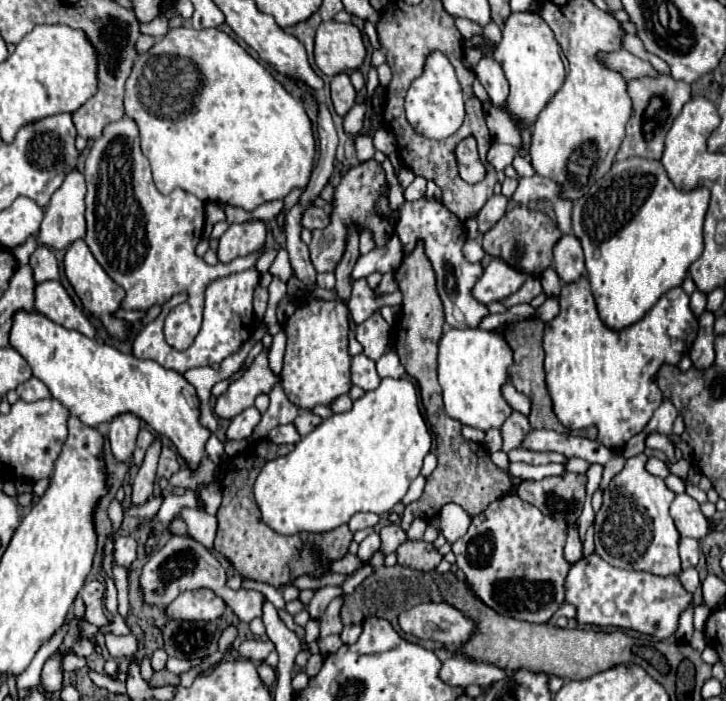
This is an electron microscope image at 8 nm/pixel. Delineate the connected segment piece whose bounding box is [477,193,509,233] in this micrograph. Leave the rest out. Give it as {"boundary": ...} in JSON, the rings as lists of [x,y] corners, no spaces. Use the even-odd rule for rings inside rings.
{"boundary":[[[497,193],[493,197],[489,197],[489,201],[483,205],[483,209],[477,213],[477,223],[481,233],[485,233],[487,229],[491,229],[507,211],[507,203],[509,199],[503,193]]]}

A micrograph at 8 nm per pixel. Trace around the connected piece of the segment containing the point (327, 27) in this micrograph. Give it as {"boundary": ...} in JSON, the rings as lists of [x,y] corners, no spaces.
{"boundary":[[[327,21],[319,25],[315,37],[315,65],[321,73],[335,77],[355,71],[363,65],[365,57],[363,33],[353,23]]]}

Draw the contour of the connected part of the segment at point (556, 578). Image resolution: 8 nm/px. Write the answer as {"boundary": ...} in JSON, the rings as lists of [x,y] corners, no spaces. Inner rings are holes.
{"boundary":[[[513,491],[499,497],[481,515],[471,519],[469,531],[453,543],[453,553],[457,555],[457,565],[465,573],[469,585],[485,605],[505,617],[547,623],[553,613],[565,605],[565,579],[571,569],[571,563],[563,555],[565,539],[567,523],[563,519],[543,515],[535,505],[519,499],[516,491]]]}

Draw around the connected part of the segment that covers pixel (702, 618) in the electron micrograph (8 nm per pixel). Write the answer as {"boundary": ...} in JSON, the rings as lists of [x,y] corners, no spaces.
{"boundary":[[[699,605],[699,607],[695,607],[695,631],[703,631],[705,629],[705,621],[709,619],[709,609],[705,607],[705,605]]]}

